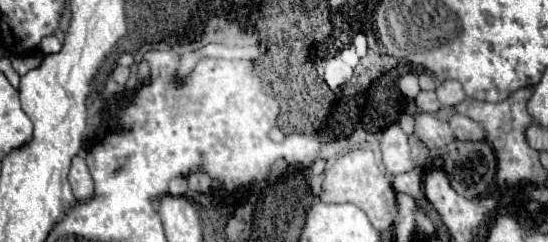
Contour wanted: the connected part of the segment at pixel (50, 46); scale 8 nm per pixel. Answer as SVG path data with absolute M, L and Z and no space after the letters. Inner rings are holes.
M47 35L47 37L41 39L39 49L41 49L41 53L57 53L61 49L61 43L55 35Z

